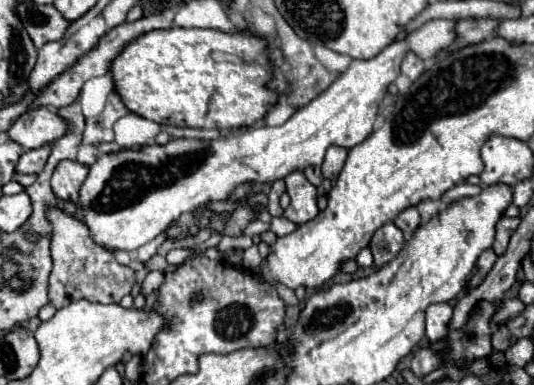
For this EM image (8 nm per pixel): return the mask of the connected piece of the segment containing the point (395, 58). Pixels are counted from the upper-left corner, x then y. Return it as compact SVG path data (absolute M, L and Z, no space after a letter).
M432 19L420 29L408 33L404 39L390 43L380 55L372 59L354 59L352 65L310 105L298 109L284 125L268 127L256 125L250 129L240 129L228 135L218 135L216 139L170 139L166 145L144 145L140 149L124 149L116 153L106 153L90 165L90 173L80 189L80 209L82 219L90 229L92 239L108 249L136 251L144 243L152 241L156 235L164 233L166 227L186 211L194 211L210 201L226 201L236 187L244 183L274 183L284 179L292 171L302 171L306 165L322 165L324 153L330 145L354 147L362 143L374 129L378 105L386 95L386 89L400 75L400 63L406 53L416 53L420 59L436 59L446 51L456 39L458 19Z

